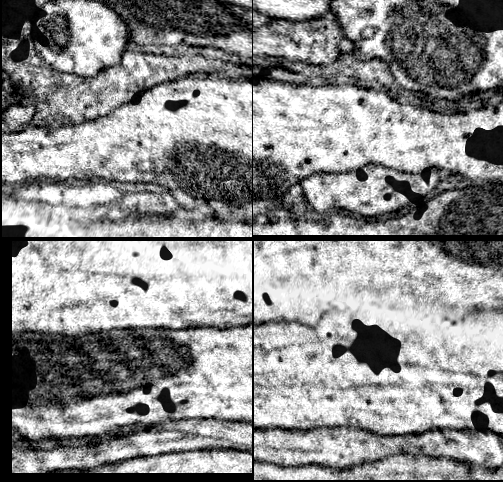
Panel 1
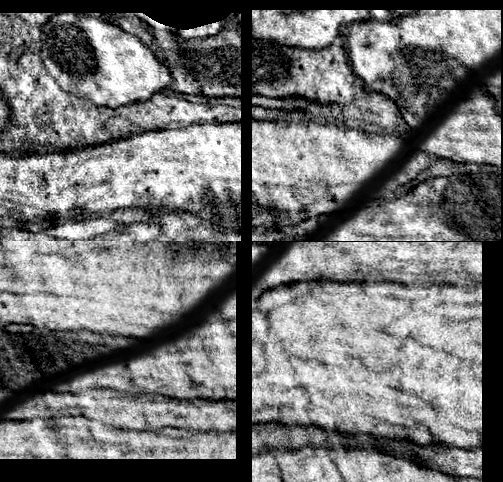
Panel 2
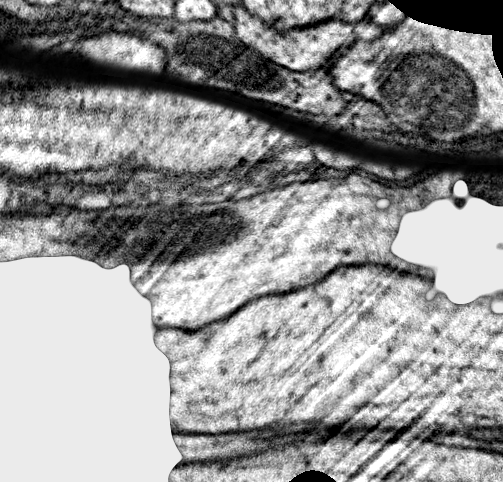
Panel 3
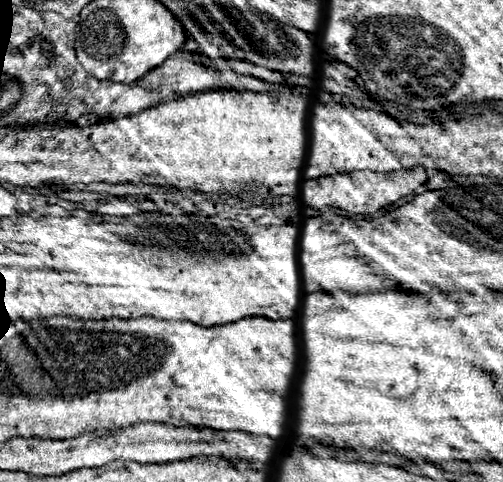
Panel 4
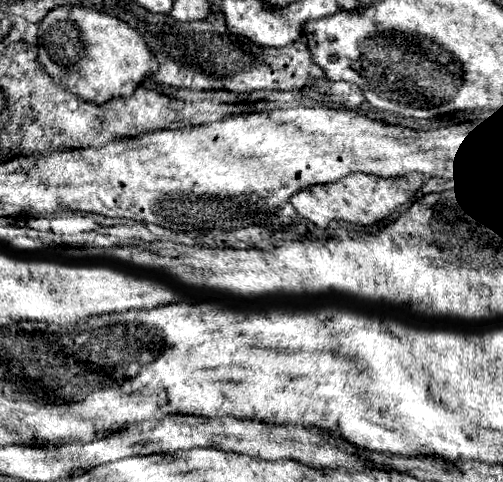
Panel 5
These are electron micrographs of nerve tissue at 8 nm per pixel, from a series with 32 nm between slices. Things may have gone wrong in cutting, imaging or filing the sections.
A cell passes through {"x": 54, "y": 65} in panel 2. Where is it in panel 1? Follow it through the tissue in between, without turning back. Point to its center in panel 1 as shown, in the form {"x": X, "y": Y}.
{"x": 81, "y": 38}

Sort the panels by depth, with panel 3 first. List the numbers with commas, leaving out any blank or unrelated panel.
3, 4, 2, 5, 1

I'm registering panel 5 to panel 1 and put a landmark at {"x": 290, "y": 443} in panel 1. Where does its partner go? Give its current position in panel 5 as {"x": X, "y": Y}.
{"x": 266, "y": 435}

